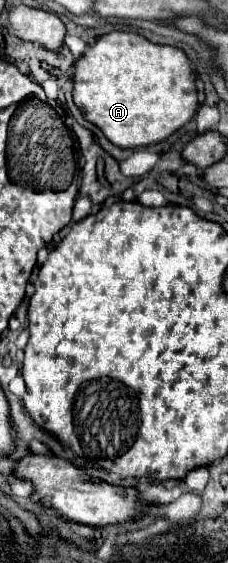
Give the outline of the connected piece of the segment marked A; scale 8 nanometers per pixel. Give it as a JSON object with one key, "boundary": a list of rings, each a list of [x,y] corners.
{"boundary":[[[128,31],[98,37],[76,61],[74,103],[116,147],[124,149],[162,143],[190,123],[200,109],[196,71],[188,55],[178,47],[158,45]]]}

